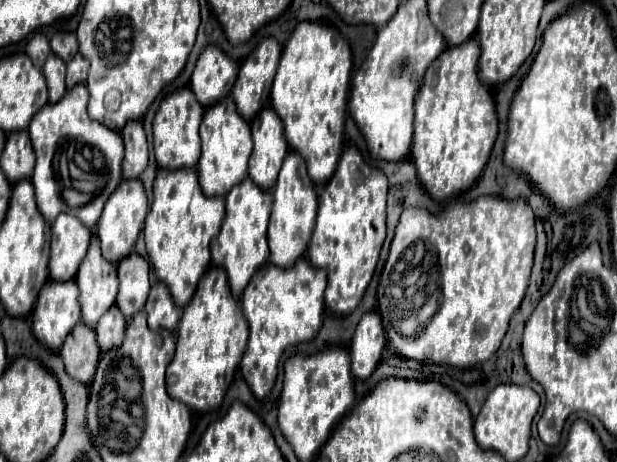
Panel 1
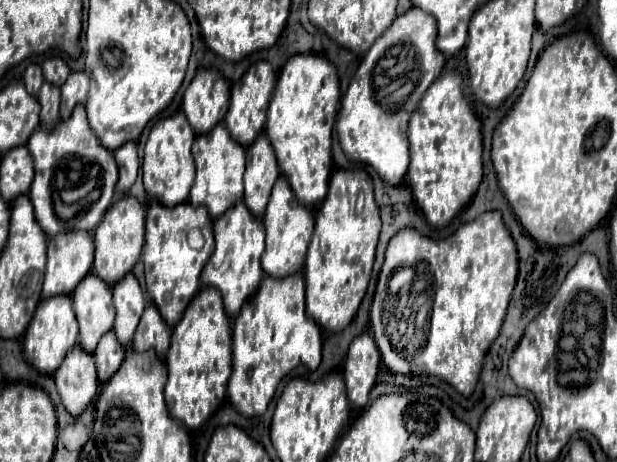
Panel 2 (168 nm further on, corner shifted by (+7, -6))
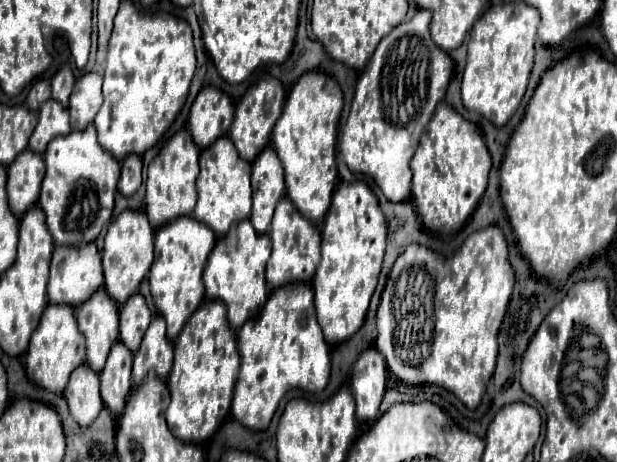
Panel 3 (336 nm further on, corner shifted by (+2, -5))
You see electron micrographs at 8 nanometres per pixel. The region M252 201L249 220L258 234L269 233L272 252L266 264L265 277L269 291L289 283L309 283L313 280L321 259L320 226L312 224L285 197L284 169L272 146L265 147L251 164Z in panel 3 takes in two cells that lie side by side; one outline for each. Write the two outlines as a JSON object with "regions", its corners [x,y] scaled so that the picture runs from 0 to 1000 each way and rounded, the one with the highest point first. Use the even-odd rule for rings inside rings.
{"regions":[[[[441,316],[407,355],[408,435],[404,476],[418,506],[436,504],[449,437],[462,426],[460,366]]],[[[457,426],[454,437],[449,437],[441,483],[436,489],[436,515],[441,524],[441,545],[429,587],[436,630],[468,613],[504,610],[520,561],[519,489],[493,472],[467,426]]]]}

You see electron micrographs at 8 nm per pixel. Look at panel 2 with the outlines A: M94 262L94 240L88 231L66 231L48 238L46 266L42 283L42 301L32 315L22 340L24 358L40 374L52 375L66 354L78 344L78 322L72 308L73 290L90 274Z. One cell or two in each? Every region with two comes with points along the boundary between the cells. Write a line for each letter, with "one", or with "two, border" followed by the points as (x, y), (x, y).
A: two, border (69, 296), (67, 294), (56, 294), (42, 298)

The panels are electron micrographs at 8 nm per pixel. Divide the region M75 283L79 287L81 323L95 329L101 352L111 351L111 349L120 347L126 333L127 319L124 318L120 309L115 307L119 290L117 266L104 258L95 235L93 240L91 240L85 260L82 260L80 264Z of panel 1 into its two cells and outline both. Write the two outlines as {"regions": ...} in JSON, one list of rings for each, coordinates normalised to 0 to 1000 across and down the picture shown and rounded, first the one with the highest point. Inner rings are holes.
{"regions":[[[[151,511],[146,532],[139,548],[138,563],[133,563],[126,593],[122,600],[122,613],[128,621],[128,656],[131,660],[131,699],[154,712],[159,695],[175,669],[186,662],[190,634],[193,628],[193,604],[190,597],[190,576],[173,565],[160,539],[160,524],[156,511]]],[[[183,662],[159,695],[154,708],[164,762],[180,760],[198,747],[204,721],[206,690],[191,665]]]]}

